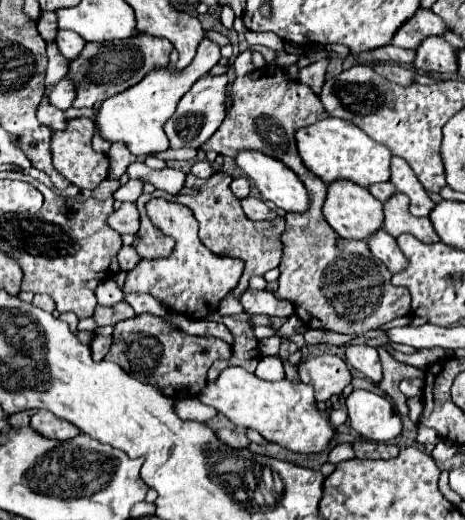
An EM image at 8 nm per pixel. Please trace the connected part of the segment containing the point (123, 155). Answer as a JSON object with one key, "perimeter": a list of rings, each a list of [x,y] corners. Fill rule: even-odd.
{"perimeter":[[[114,143],[112,149],[108,151],[108,159],[110,159],[110,179],[120,179],[120,175],[124,175],[126,167],[130,163],[136,161],[136,155],[132,155],[122,143]]]}

